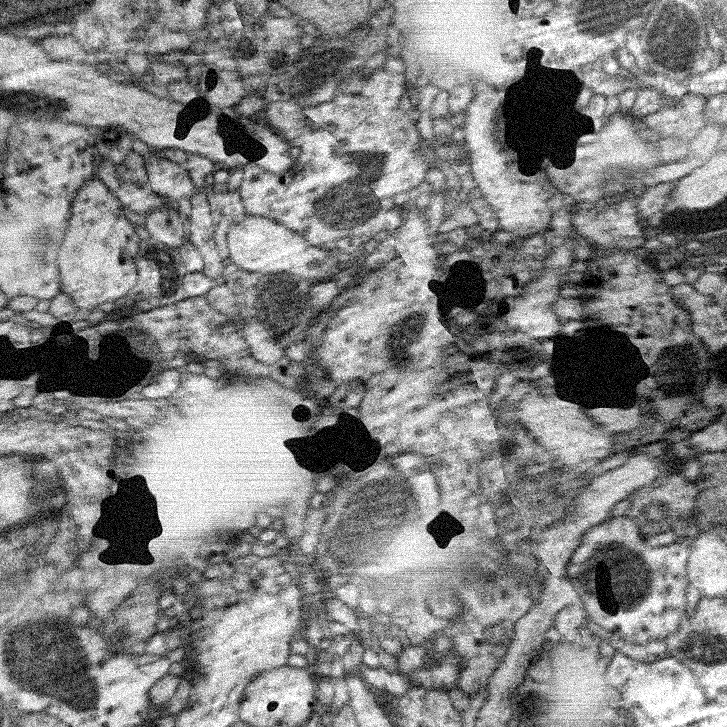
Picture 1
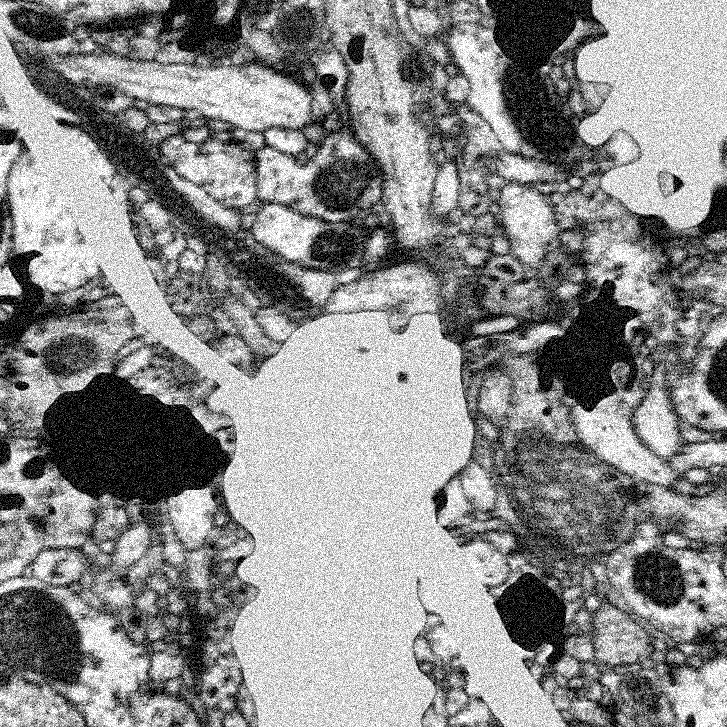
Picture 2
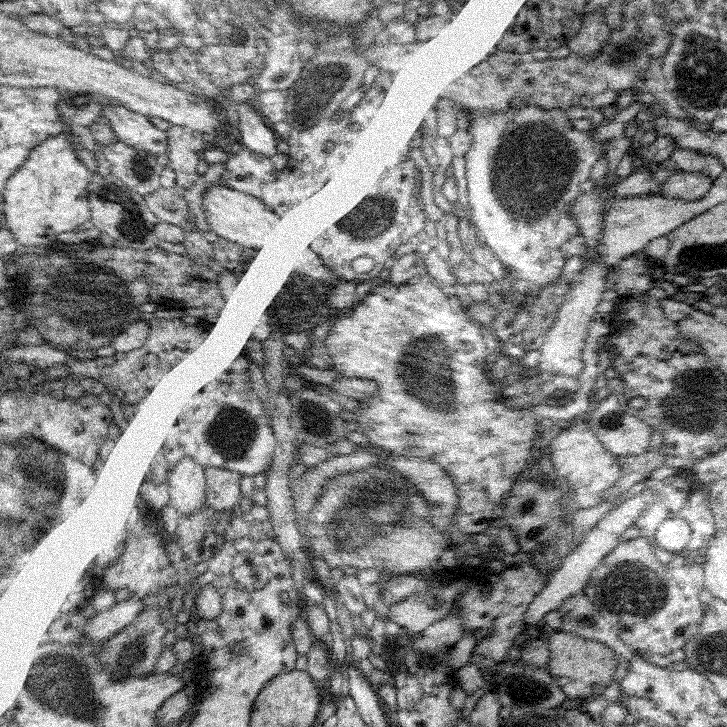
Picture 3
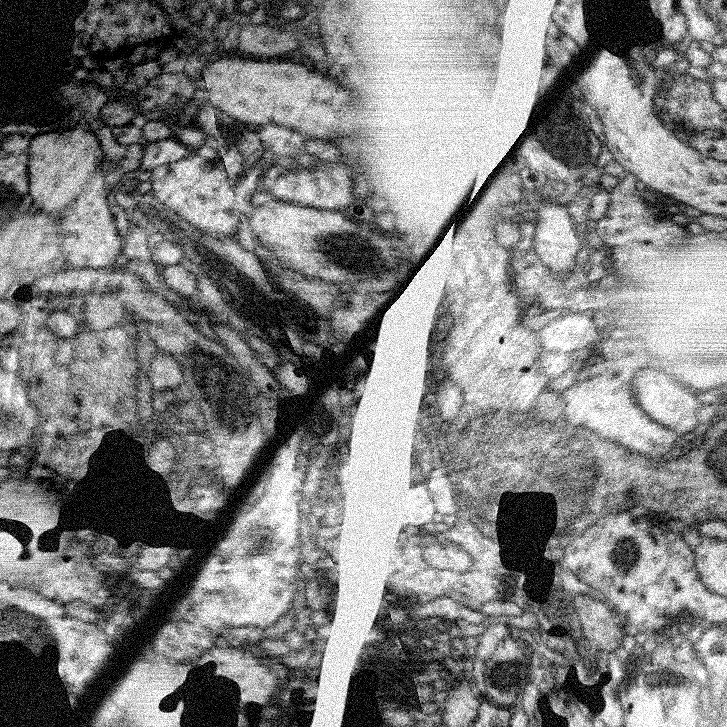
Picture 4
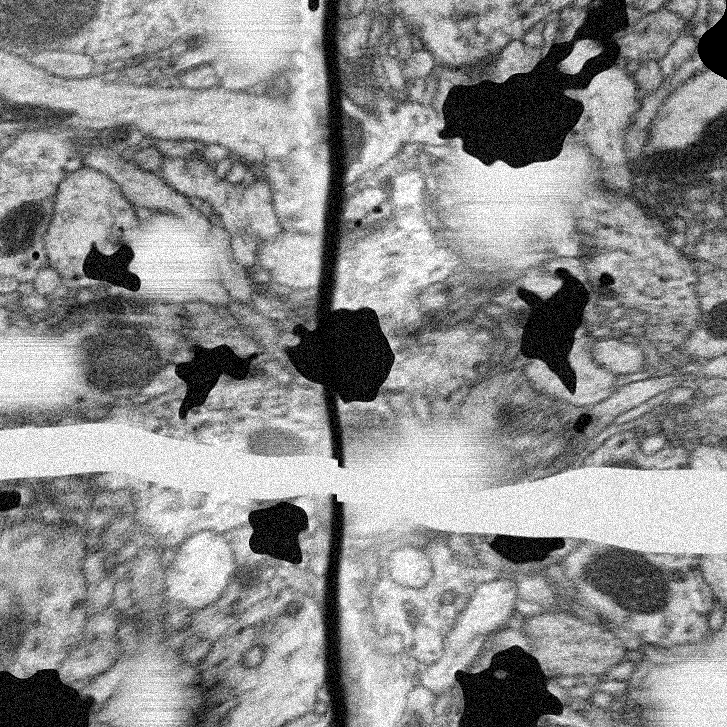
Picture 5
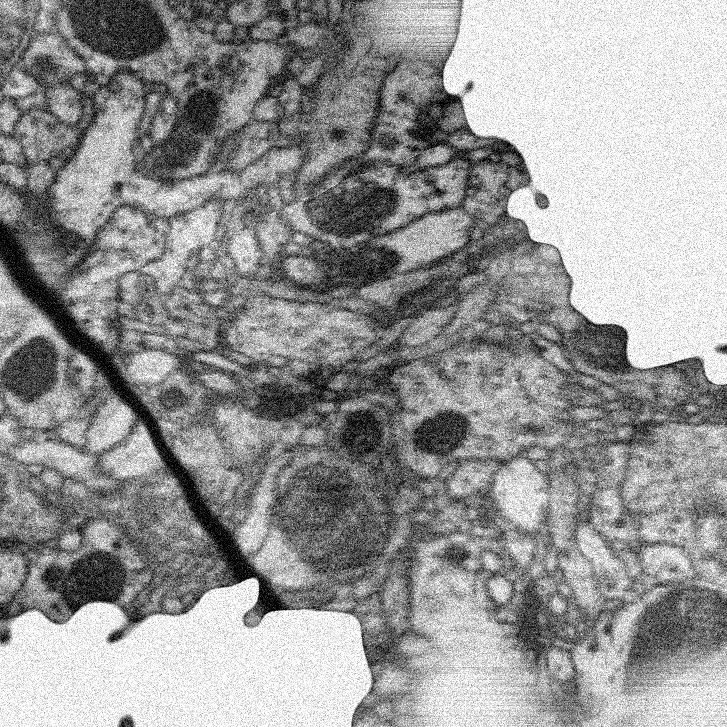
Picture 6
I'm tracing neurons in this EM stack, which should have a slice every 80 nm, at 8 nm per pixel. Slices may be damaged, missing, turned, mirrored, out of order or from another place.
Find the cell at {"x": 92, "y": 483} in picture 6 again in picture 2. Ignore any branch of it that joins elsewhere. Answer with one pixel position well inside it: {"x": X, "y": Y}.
{"x": 699, "y": 455}

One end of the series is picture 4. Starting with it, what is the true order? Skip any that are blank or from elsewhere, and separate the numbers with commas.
4, 2, 6, 5, 1, 3

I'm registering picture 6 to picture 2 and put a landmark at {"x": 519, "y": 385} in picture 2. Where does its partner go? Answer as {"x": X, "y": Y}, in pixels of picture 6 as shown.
{"x": 216, "y": 418}

